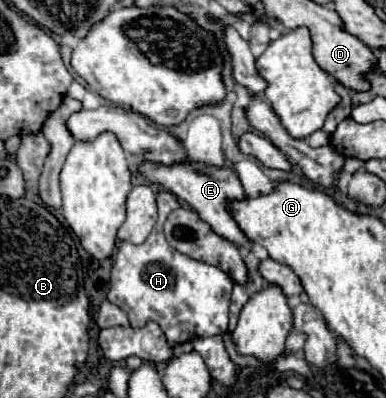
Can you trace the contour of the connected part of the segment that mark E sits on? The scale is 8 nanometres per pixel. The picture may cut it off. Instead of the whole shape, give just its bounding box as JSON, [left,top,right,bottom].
[140,162,252,250]

